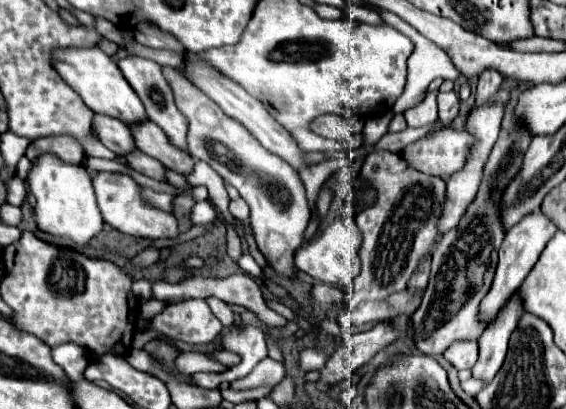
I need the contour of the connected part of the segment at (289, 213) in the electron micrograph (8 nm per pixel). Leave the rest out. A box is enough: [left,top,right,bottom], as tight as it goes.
[162,67,310,275]

